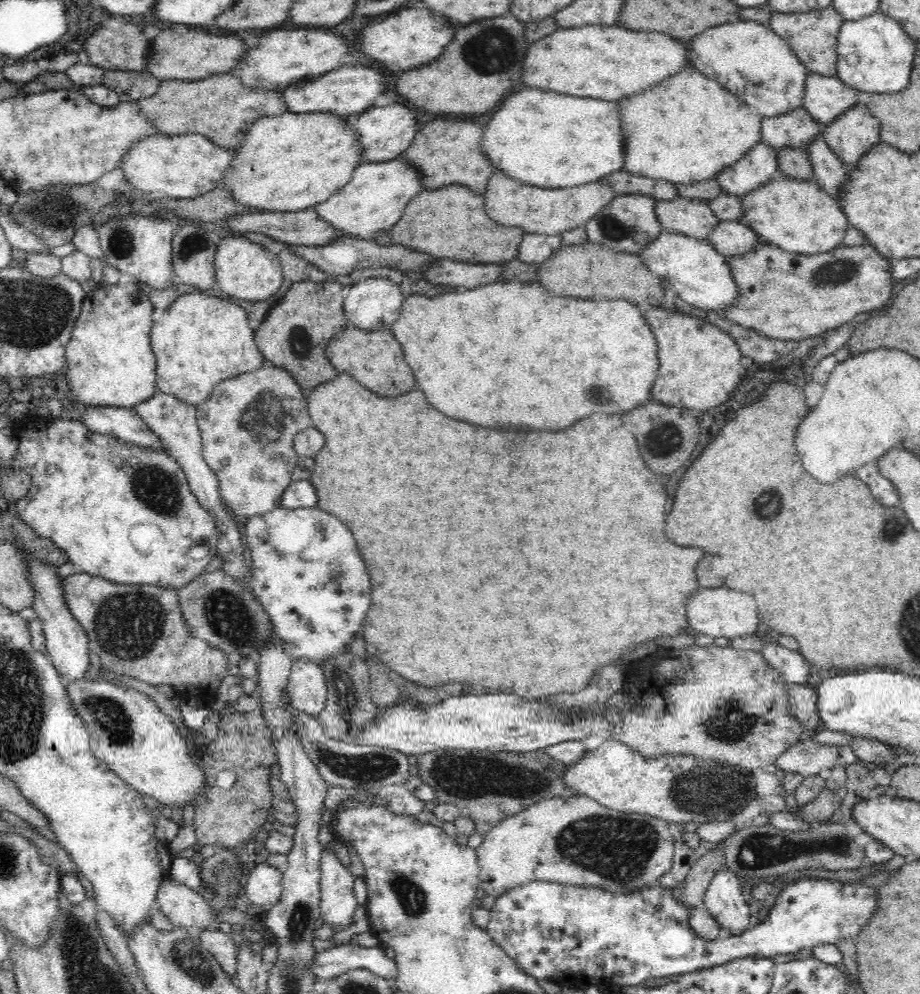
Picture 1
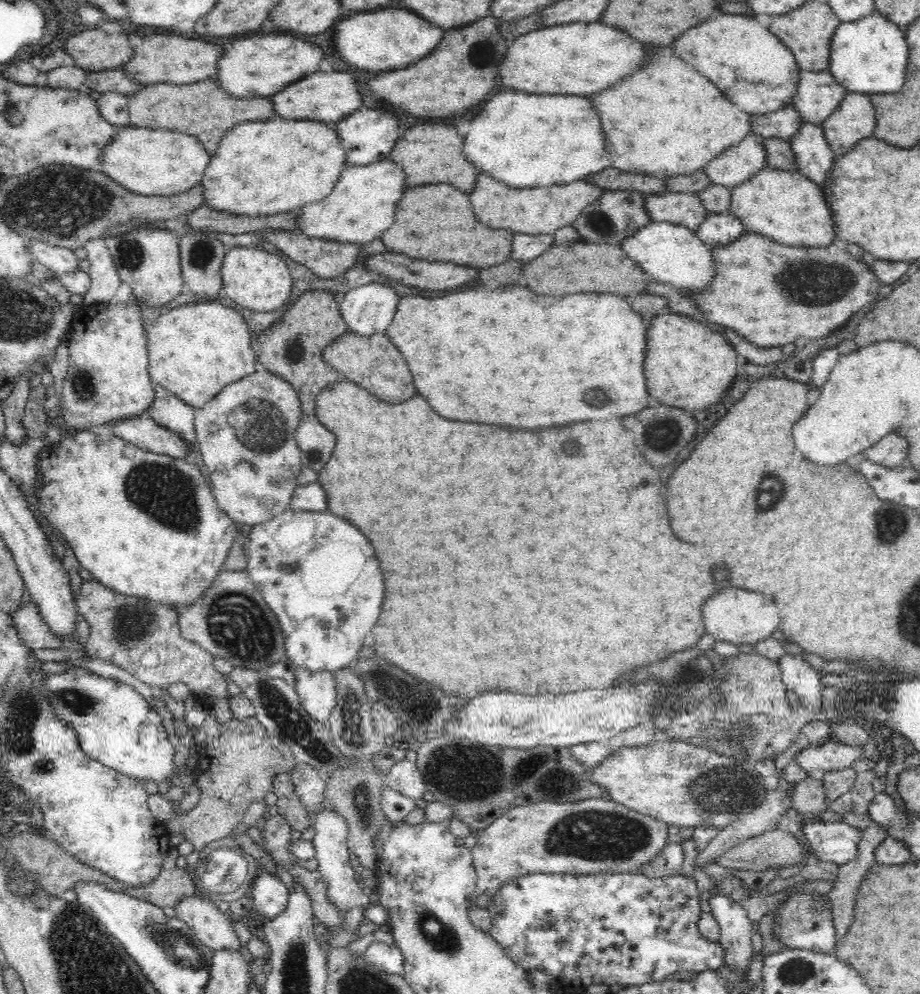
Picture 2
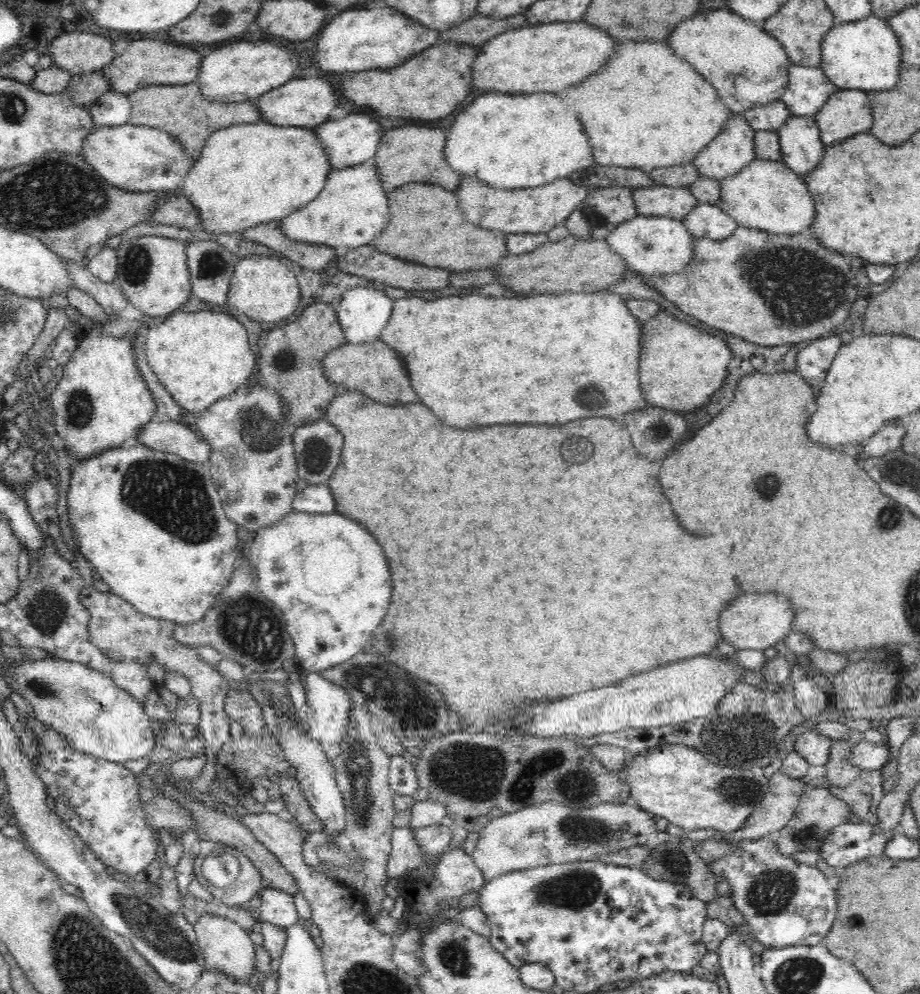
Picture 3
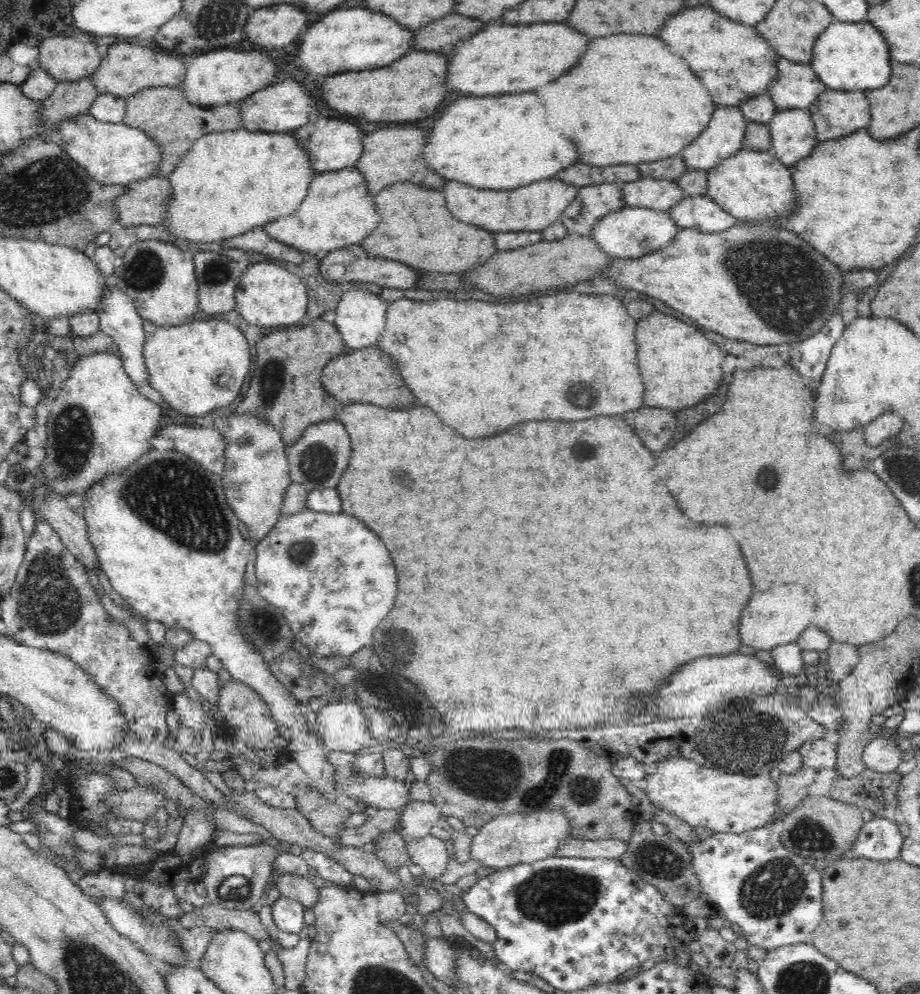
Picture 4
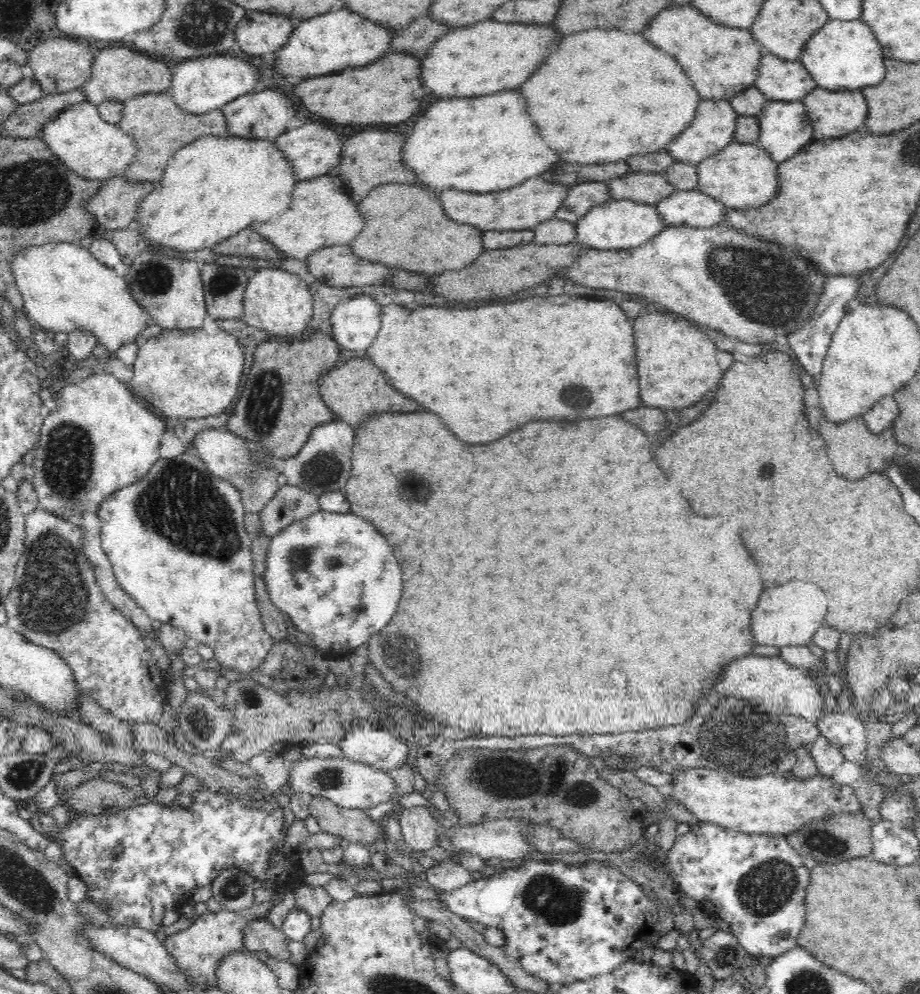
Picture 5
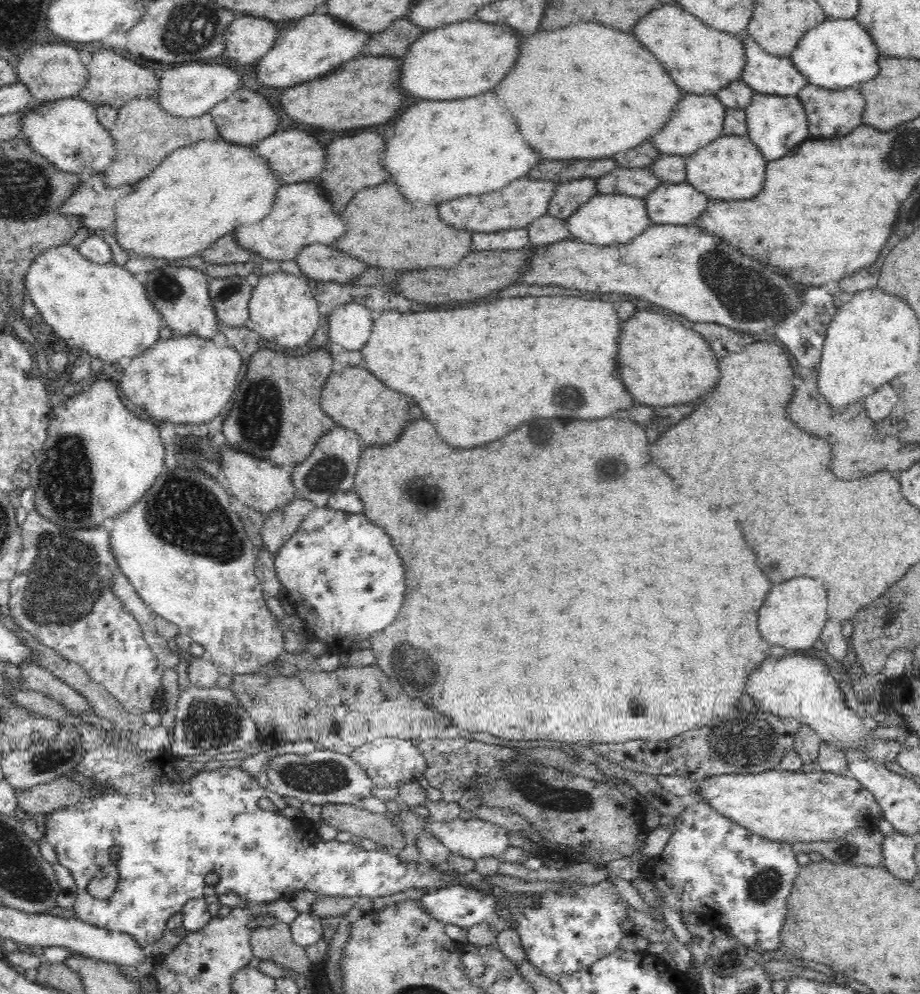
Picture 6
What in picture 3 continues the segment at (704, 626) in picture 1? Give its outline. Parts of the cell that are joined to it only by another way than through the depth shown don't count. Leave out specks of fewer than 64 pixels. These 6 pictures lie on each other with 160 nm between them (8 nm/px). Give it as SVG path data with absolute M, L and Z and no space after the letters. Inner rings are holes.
M768 592L768 594L744 594L720 614L722 638L736 649L760 650L766 652L778 642L784 642L793 631L796 609L786 594Z

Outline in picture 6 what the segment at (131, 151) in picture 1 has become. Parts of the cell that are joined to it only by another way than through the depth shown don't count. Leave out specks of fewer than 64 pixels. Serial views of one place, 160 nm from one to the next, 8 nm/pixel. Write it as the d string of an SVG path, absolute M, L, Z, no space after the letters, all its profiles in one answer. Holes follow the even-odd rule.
M66 97L32 106L19 122L19 136L39 156L51 162L58 170L81 176L102 172L115 154L109 131L97 119L94 106L82 97Z

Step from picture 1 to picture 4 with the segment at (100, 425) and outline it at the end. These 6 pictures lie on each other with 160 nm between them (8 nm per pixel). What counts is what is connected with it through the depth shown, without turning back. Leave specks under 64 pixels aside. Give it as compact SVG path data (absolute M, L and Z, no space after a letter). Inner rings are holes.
M186 420L165 422L157 435L174 442L174 450L200 463L204 468L224 476L226 474L226 437L214 427L192 427Z

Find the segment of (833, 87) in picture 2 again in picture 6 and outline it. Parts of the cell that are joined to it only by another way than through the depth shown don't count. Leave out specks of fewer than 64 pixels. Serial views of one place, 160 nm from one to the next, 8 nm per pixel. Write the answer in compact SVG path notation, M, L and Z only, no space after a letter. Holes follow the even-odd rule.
M738 34L743 46L745 63L741 70L741 80L753 92L797 96L799 90L808 83L795 69L790 57L771 55L748 34Z

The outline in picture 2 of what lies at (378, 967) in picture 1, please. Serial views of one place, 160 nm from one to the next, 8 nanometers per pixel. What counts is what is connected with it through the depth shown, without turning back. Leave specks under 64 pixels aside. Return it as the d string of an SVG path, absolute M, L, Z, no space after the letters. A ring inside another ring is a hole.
M374 940L359 958L364 961L378 965L380 969L390 975L403 976L404 973L404 953L396 944L386 945L382 941Z

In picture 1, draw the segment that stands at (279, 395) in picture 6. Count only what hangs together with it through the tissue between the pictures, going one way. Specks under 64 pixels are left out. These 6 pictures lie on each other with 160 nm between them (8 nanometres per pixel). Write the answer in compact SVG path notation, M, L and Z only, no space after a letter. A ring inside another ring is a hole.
M326 280L322 283L305 281L292 285L255 332L256 345L263 358L291 374L300 385L305 401L316 386L330 382L340 374L328 360L325 350L334 336L348 327L343 313L342 288L340 282Z

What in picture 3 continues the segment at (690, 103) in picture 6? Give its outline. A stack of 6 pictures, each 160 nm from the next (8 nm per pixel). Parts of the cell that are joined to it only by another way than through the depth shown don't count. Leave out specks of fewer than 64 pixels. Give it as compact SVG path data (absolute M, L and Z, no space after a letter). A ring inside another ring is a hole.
M733 113L727 118L722 130L694 157L693 165L697 168L700 177L722 180L728 175L739 171L754 157L755 130L750 126L743 113Z

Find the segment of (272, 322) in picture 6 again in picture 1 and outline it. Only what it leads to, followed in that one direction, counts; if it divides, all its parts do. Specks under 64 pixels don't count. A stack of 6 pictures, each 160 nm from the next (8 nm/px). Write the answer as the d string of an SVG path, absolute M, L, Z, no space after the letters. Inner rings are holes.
M236 234L221 239L214 264L216 285L226 298L242 298L252 303L264 302L272 298L284 283L283 268L278 256Z

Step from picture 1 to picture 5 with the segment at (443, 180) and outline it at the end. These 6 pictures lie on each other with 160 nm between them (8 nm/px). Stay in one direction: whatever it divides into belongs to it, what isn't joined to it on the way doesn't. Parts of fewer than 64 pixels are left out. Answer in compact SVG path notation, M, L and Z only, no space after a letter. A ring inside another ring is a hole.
M370 130L342 141L339 163L334 175L343 182L352 204L358 204L362 198L366 198L366 194L378 184L414 182L414 174L410 174L408 170L402 170L402 162L398 162L398 150L402 150L402 136L394 132Z

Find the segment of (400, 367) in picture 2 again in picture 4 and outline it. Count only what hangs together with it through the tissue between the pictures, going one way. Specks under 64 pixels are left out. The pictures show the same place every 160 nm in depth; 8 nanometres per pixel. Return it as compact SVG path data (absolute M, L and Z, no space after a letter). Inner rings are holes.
M372 346L351 354L342 354L332 358L324 368L321 383L326 392L340 402L341 406L366 403L382 408L392 406L394 410L408 410L416 398L410 396L410 390L402 384L402 378L394 372L394 364L390 357L384 355L378 346Z

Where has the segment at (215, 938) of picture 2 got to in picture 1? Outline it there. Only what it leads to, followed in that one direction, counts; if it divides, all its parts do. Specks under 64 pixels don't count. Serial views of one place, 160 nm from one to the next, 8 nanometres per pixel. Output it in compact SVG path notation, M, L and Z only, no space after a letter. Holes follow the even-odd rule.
M173 879L162 882L157 894L160 910L174 927L186 927L196 934L216 929L219 913L204 895Z

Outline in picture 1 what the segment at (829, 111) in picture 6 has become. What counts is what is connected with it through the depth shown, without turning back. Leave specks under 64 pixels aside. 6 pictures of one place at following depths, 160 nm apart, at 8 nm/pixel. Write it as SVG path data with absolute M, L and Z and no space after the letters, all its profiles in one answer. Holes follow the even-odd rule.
M856 101L842 114L839 114L830 124L825 125L824 138L830 148L837 154L845 170L852 170L858 159L866 152L868 147L879 142L878 130L880 122L862 101Z

